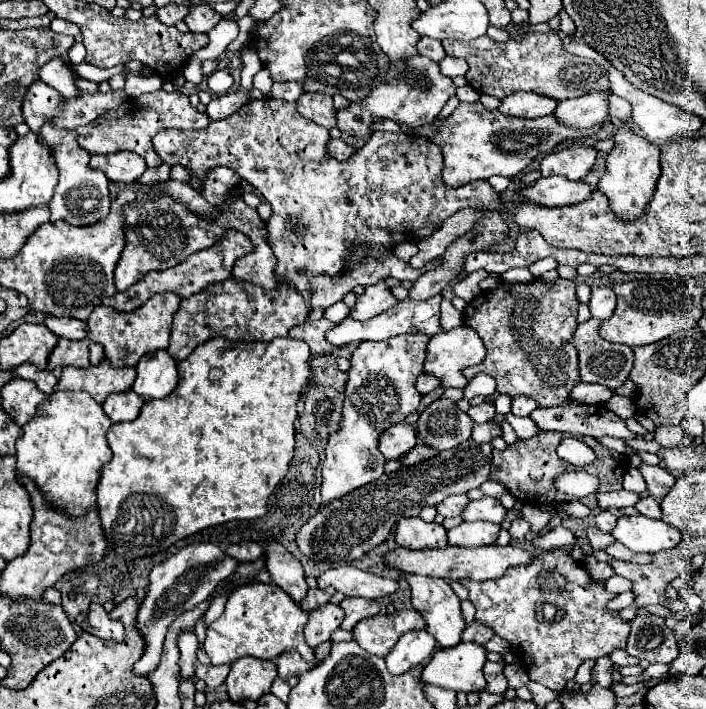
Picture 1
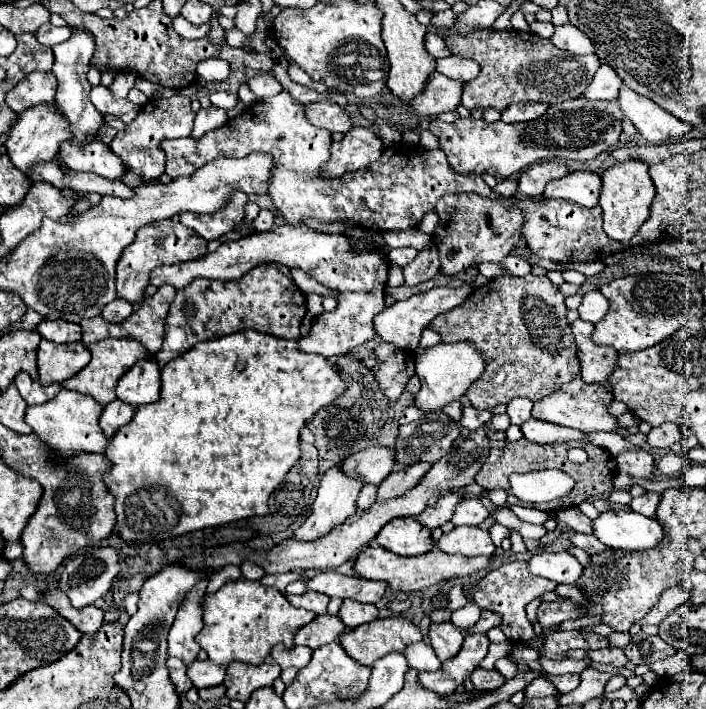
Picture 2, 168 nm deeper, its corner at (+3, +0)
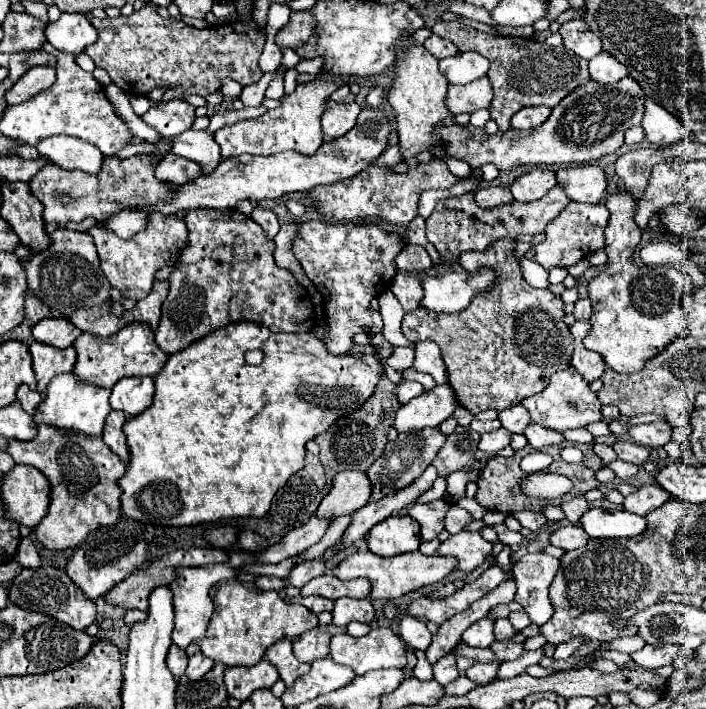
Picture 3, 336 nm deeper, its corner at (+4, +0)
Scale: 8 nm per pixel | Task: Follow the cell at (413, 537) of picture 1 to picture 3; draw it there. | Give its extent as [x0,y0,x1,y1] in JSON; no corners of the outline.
[366,515,420,555]

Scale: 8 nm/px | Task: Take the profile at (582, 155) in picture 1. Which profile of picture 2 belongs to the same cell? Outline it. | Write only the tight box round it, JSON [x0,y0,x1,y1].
[519,161,571,197]

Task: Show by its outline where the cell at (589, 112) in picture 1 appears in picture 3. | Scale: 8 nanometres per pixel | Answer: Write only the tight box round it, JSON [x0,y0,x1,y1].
[588,51,628,85]

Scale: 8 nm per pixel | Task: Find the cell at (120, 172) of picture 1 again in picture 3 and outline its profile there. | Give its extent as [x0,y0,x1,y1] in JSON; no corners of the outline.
[36,137,104,173]

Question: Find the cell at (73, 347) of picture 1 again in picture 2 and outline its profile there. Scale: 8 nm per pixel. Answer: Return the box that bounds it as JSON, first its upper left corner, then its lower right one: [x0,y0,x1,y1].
[37,339,91,385]

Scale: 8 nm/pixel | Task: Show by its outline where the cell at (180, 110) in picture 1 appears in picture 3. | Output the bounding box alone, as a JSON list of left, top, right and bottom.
[144,101,196,158]

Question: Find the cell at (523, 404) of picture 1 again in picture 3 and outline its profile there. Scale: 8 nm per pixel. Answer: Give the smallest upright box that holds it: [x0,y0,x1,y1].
[498,405,530,433]

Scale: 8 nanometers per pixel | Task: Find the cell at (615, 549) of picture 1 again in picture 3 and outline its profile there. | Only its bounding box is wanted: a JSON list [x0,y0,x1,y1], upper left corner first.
[550,525,588,551]

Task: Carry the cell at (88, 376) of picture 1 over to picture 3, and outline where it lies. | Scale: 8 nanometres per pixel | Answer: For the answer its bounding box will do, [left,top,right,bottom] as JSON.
[72,323,168,389]

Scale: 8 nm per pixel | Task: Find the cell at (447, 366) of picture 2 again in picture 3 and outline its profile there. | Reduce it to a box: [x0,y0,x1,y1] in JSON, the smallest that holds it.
[394,385,456,433]

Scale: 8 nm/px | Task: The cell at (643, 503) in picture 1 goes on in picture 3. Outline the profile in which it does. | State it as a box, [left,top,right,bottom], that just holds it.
[624,485,670,515]

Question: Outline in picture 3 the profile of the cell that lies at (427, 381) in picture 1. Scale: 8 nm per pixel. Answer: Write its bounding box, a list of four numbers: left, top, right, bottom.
[398,381,424,405]

